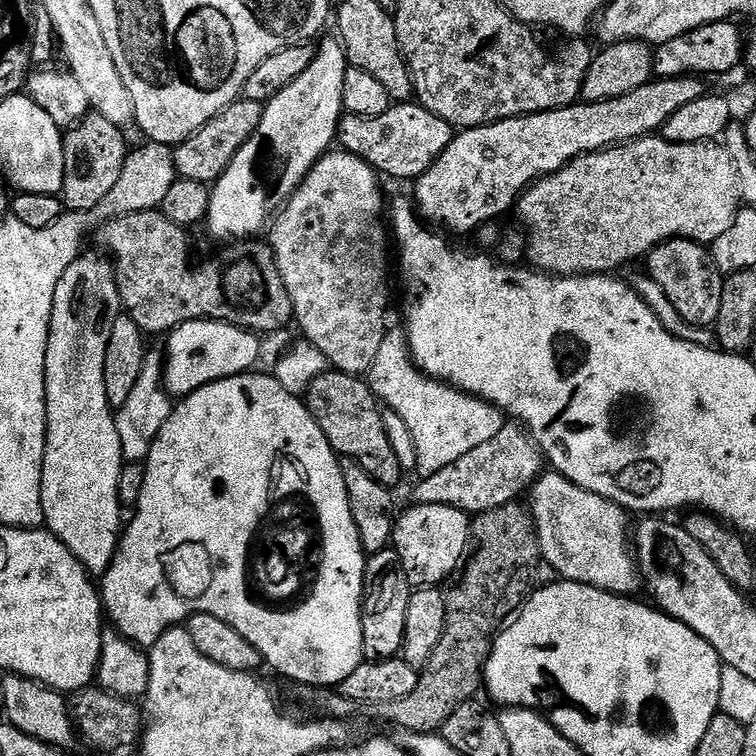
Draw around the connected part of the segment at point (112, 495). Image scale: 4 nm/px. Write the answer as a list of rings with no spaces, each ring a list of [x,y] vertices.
[[[81,254],[68,267],[66,274],[62,274],[62,278],[58,278],[58,290],[54,290],[54,310],[52,311],[52,321],[50,322],[50,338],[46,346],[46,386],[44,387],[44,465],[42,466],[44,524],[47,531],[55,534],[68,547],[70,554],[74,554],[74,558],[78,558],[78,562],[82,562],[82,566],[89,574],[103,574],[110,566],[116,549],[120,547],[122,535],[120,511],[122,511],[122,505],[118,498],[118,478],[122,474],[126,463],[122,454],[122,442],[118,442],[116,418],[106,398],[106,378],[104,377],[104,371],[106,370],[106,346],[110,342],[110,330],[114,330],[114,322],[122,315],[122,305],[120,295],[118,294],[118,286],[116,285],[113,261],[105,258],[103,255],[100,256]]]

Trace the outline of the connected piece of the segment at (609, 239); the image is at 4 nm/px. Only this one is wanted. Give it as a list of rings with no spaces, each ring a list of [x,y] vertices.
[[[653,134],[644,136],[641,140],[632,140],[628,144],[614,144],[611,148],[603,148],[600,152],[591,152],[585,156],[579,156],[570,161],[562,170],[558,170],[549,176],[531,184],[520,197],[514,212],[520,215],[519,223],[528,239],[526,260],[533,269],[549,273],[553,276],[595,276],[597,274],[612,274],[623,264],[631,260],[647,257],[648,253],[654,251],[659,244],[665,244],[673,238],[677,240],[694,240],[697,244],[711,245],[712,241],[722,238],[726,230],[734,222],[736,213],[742,207],[740,195],[740,179],[738,170],[732,163],[732,155],[720,142],[709,142],[707,144],[671,144],[665,140],[663,135]]]

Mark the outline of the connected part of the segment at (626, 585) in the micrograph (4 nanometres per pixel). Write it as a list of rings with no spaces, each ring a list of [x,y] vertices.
[[[551,470],[545,471],[540,479],[532,485],[530,489],[530,497],[531,496],[532,504],[530,503],[530,511],[532,514],[532,522],[536,526],[536,537],[540,543],[540,555],[543,563],[545,565],[549,564],[549,566],[557,572],[557,577],[573,580],[579,584],[589,584],[595,588],[601,588],[604,592],[614,592],[618,596],[628,596],[629,594],[635,593],[632,591],[634,591],[636,587],[638,589],[641,587],[642,581],[638,571],[638,565],[634,559],[633,549],[630,547],[630,524],[628,528],[628,519],[630,519],[630,516],[625,509],[619,508],[617,504],[610,502],[606,498],[602,498],[598,494],[582,490],[574,482],[570,482],[566,477],[560,475],[560,473]]]

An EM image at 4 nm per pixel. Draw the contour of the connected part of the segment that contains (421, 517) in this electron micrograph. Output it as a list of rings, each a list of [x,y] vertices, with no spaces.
[[[413,503],[399,513],[392,531],[390,547],[398,554],[404,573],[413,589],[434,588],[461,567],[470,548],[469,513],[450,506]]]

